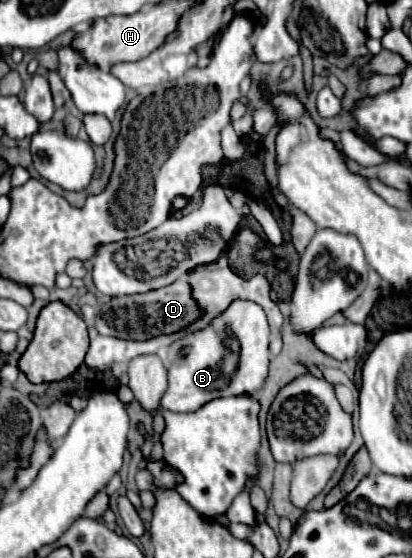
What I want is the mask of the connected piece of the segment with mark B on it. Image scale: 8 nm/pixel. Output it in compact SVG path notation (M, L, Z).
M235 300L205 332L189 334L171 344L169 362L169 388L161 398L165 410L195 412L217 398L257 394L265 384L269 366L269 324L263 308L249 300Z

